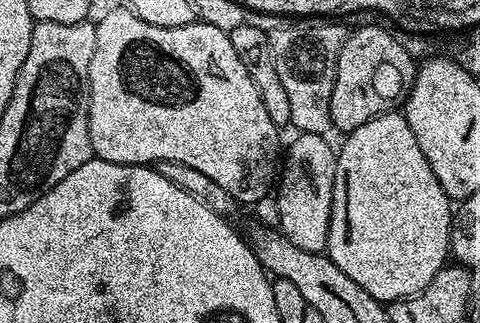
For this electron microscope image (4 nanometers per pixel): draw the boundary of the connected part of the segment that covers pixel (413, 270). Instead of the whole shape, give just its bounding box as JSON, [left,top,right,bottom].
[325,114,453,304]

